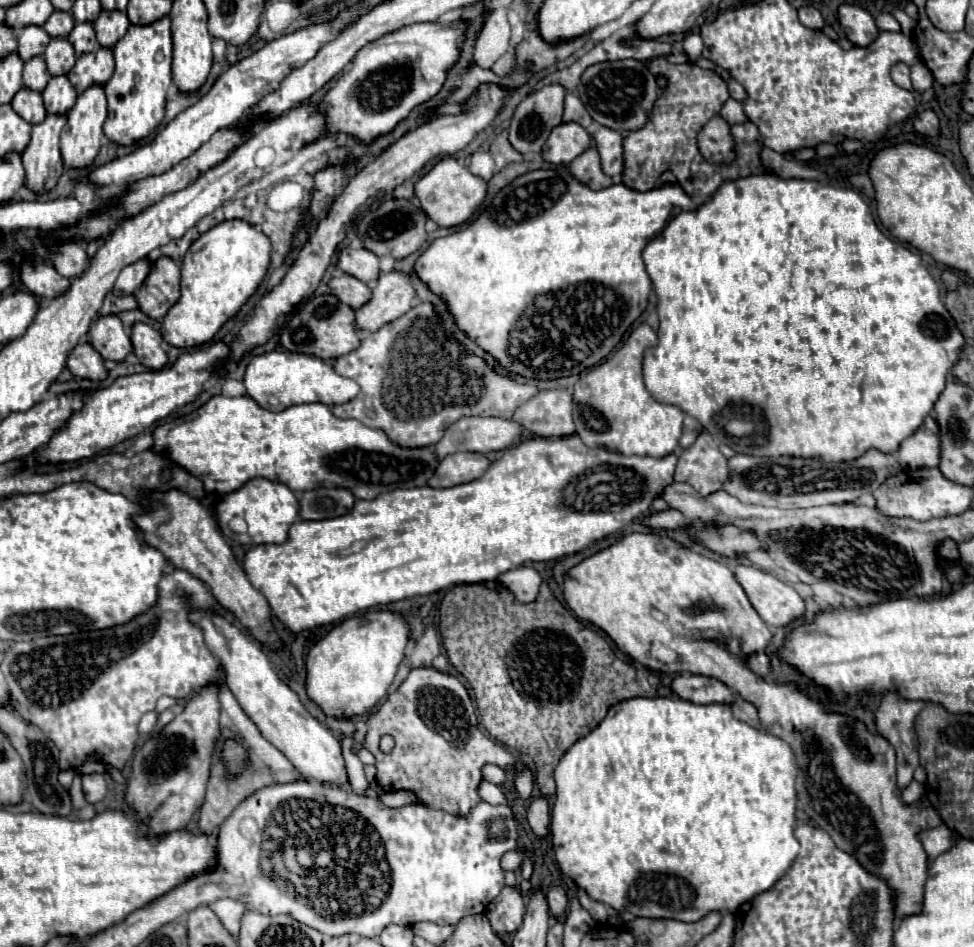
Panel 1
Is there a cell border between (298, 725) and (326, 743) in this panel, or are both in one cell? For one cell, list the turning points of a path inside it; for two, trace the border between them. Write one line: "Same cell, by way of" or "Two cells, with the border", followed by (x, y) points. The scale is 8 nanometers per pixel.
Same cell, by way of (307, 737), (326, 741)

